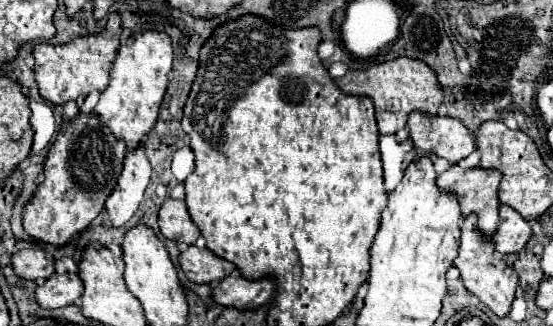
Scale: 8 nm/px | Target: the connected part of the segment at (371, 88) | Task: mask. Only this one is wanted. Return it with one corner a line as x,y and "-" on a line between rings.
403,56
387,60
383,64
375,64
367,70
351,70
343,78
337,78
335,82
343,92
365,94
373,100
379,134
395,134
401,128
405,128
407,116
413,110
421,110
425,114
437,114
437,108
445,96
443,86
439,84
435,72
431,72
429,64
423,64
423,60
411,60

